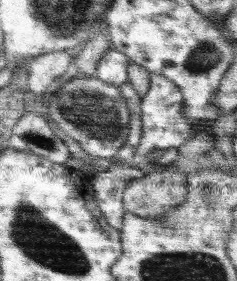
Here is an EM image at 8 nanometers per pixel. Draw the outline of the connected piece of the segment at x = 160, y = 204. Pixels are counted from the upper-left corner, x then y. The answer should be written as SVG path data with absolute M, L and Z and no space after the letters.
M149 172L124 189L124 208L149 221L161 219L162 224L163 214L187 201L189 190L187 172Z

